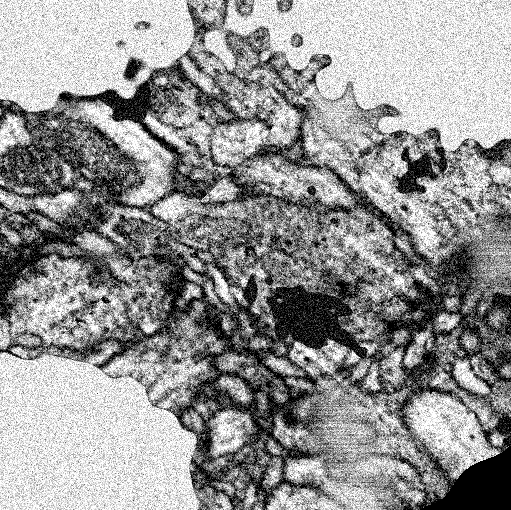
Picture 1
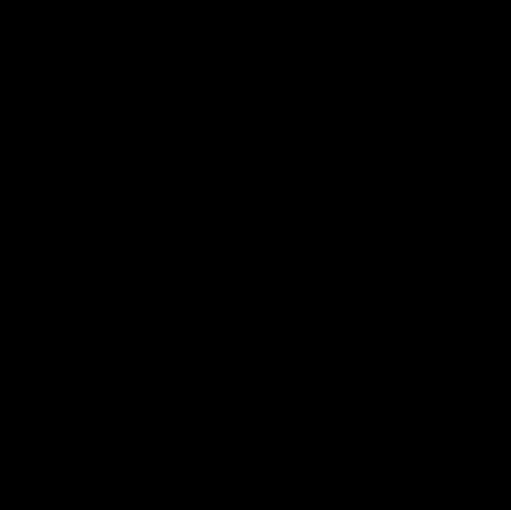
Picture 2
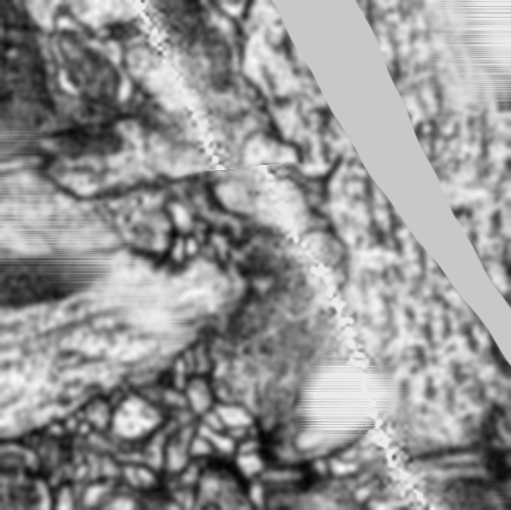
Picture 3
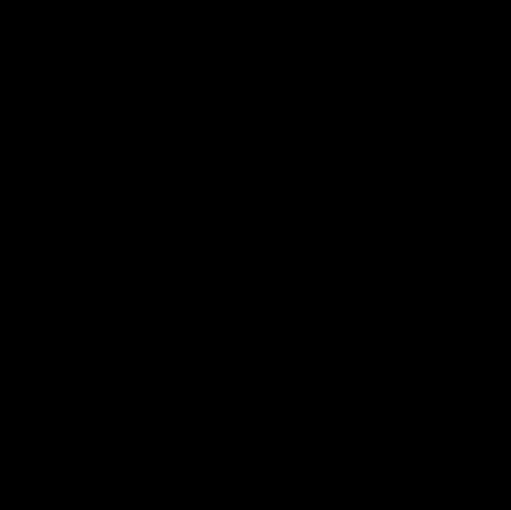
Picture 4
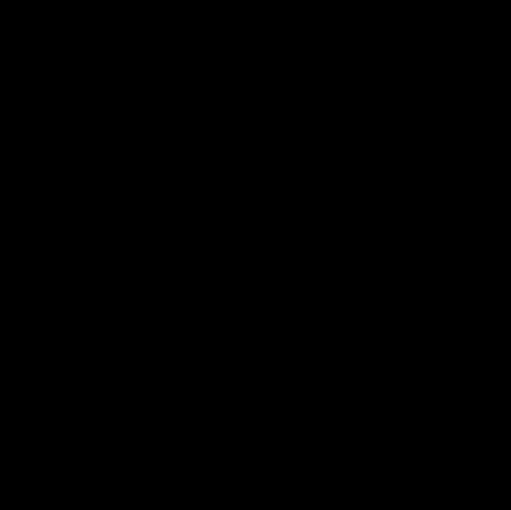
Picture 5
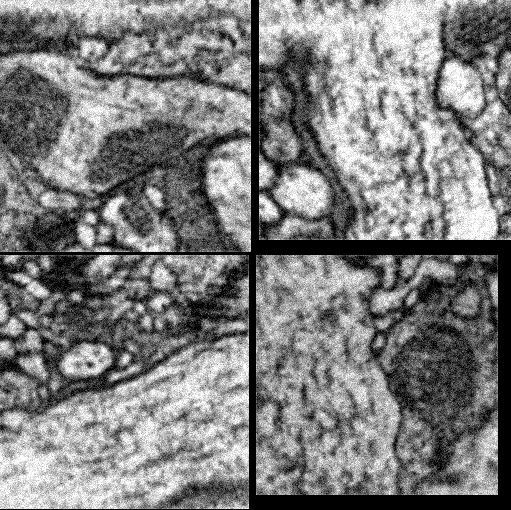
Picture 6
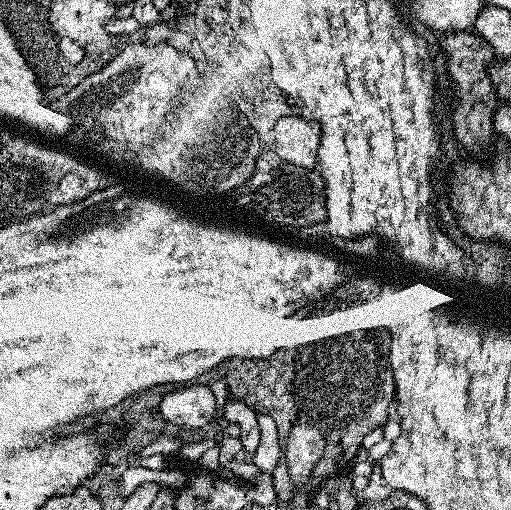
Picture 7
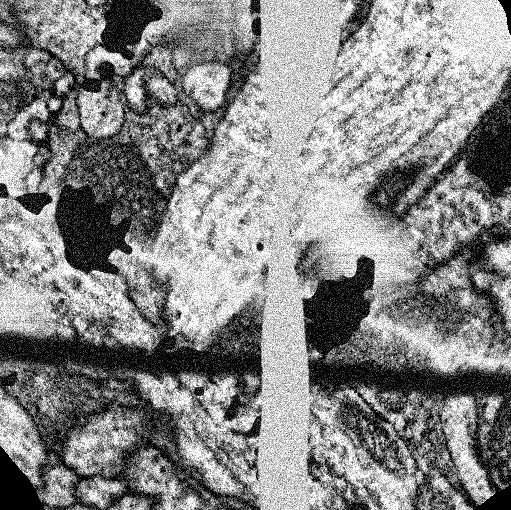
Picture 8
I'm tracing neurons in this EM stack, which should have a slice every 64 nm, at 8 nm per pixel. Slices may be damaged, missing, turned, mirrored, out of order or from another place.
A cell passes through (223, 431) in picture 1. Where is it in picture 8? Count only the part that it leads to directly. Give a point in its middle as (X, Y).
(207, 85)

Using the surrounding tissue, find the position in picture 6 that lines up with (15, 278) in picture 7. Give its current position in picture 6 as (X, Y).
(243, 461)

